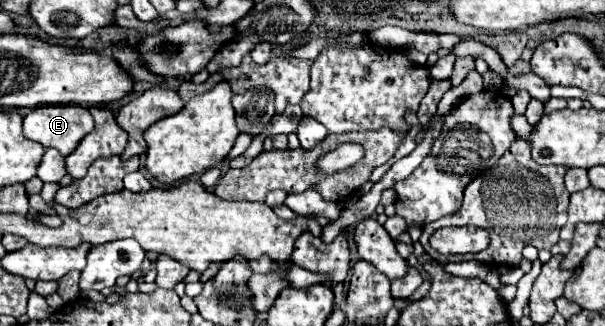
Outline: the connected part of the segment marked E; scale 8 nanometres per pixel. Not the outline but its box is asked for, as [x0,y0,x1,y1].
[24,105,94,157]

